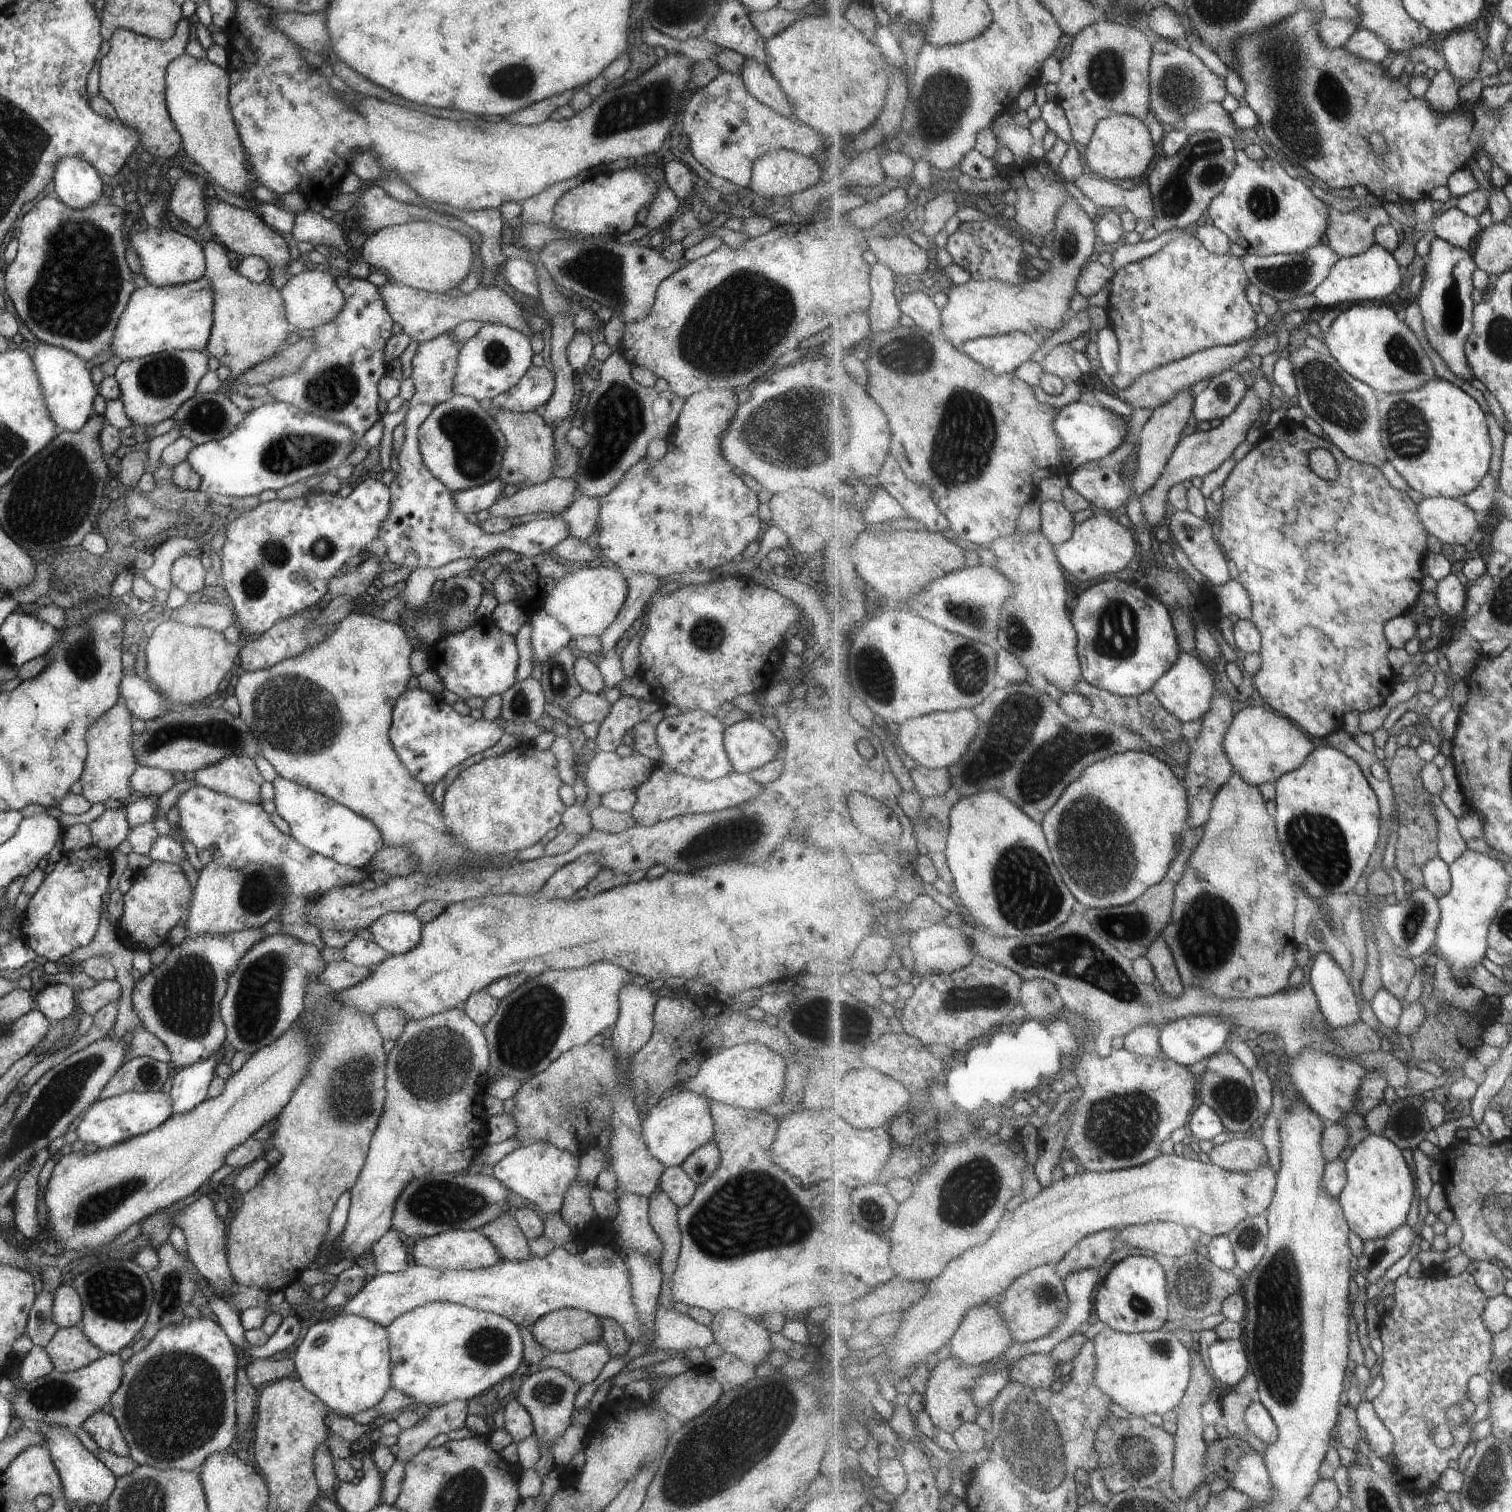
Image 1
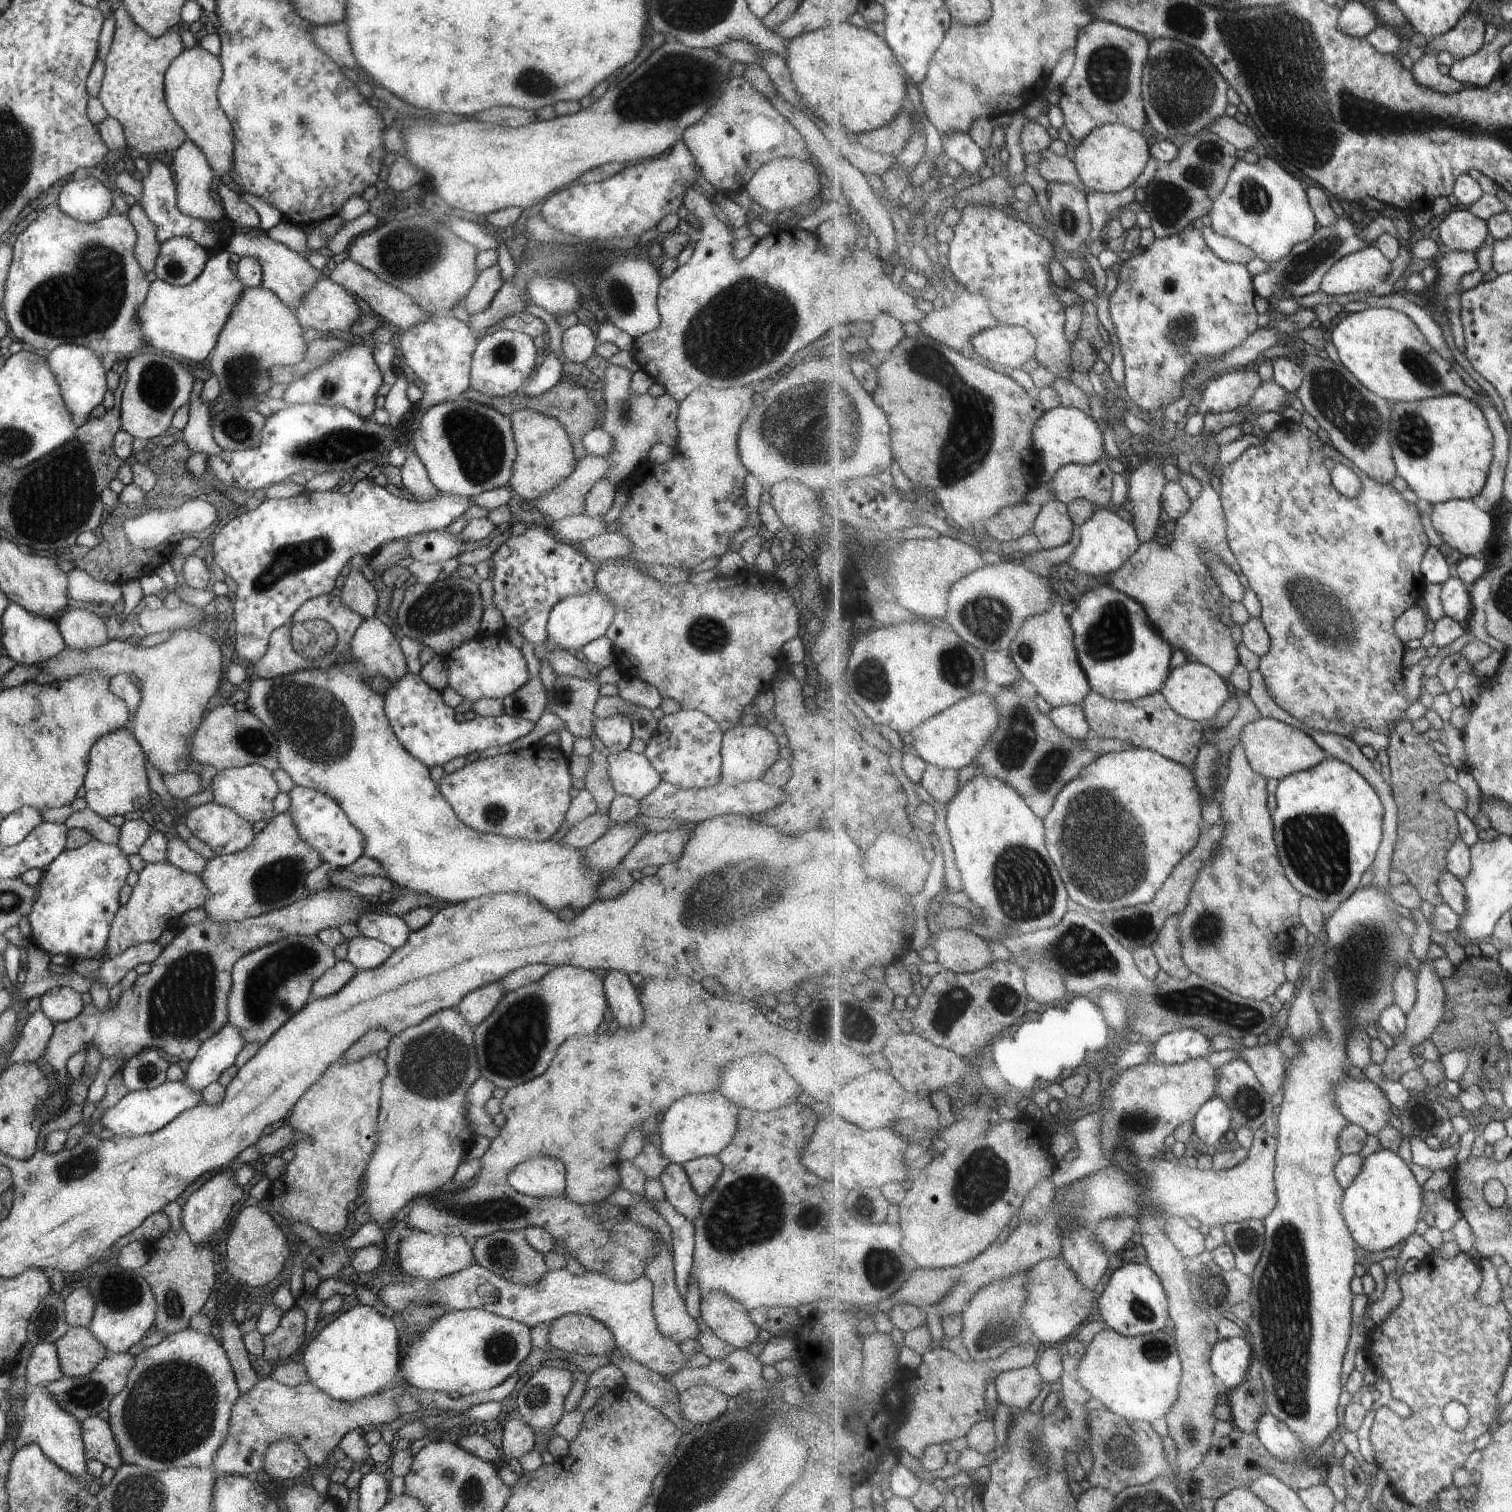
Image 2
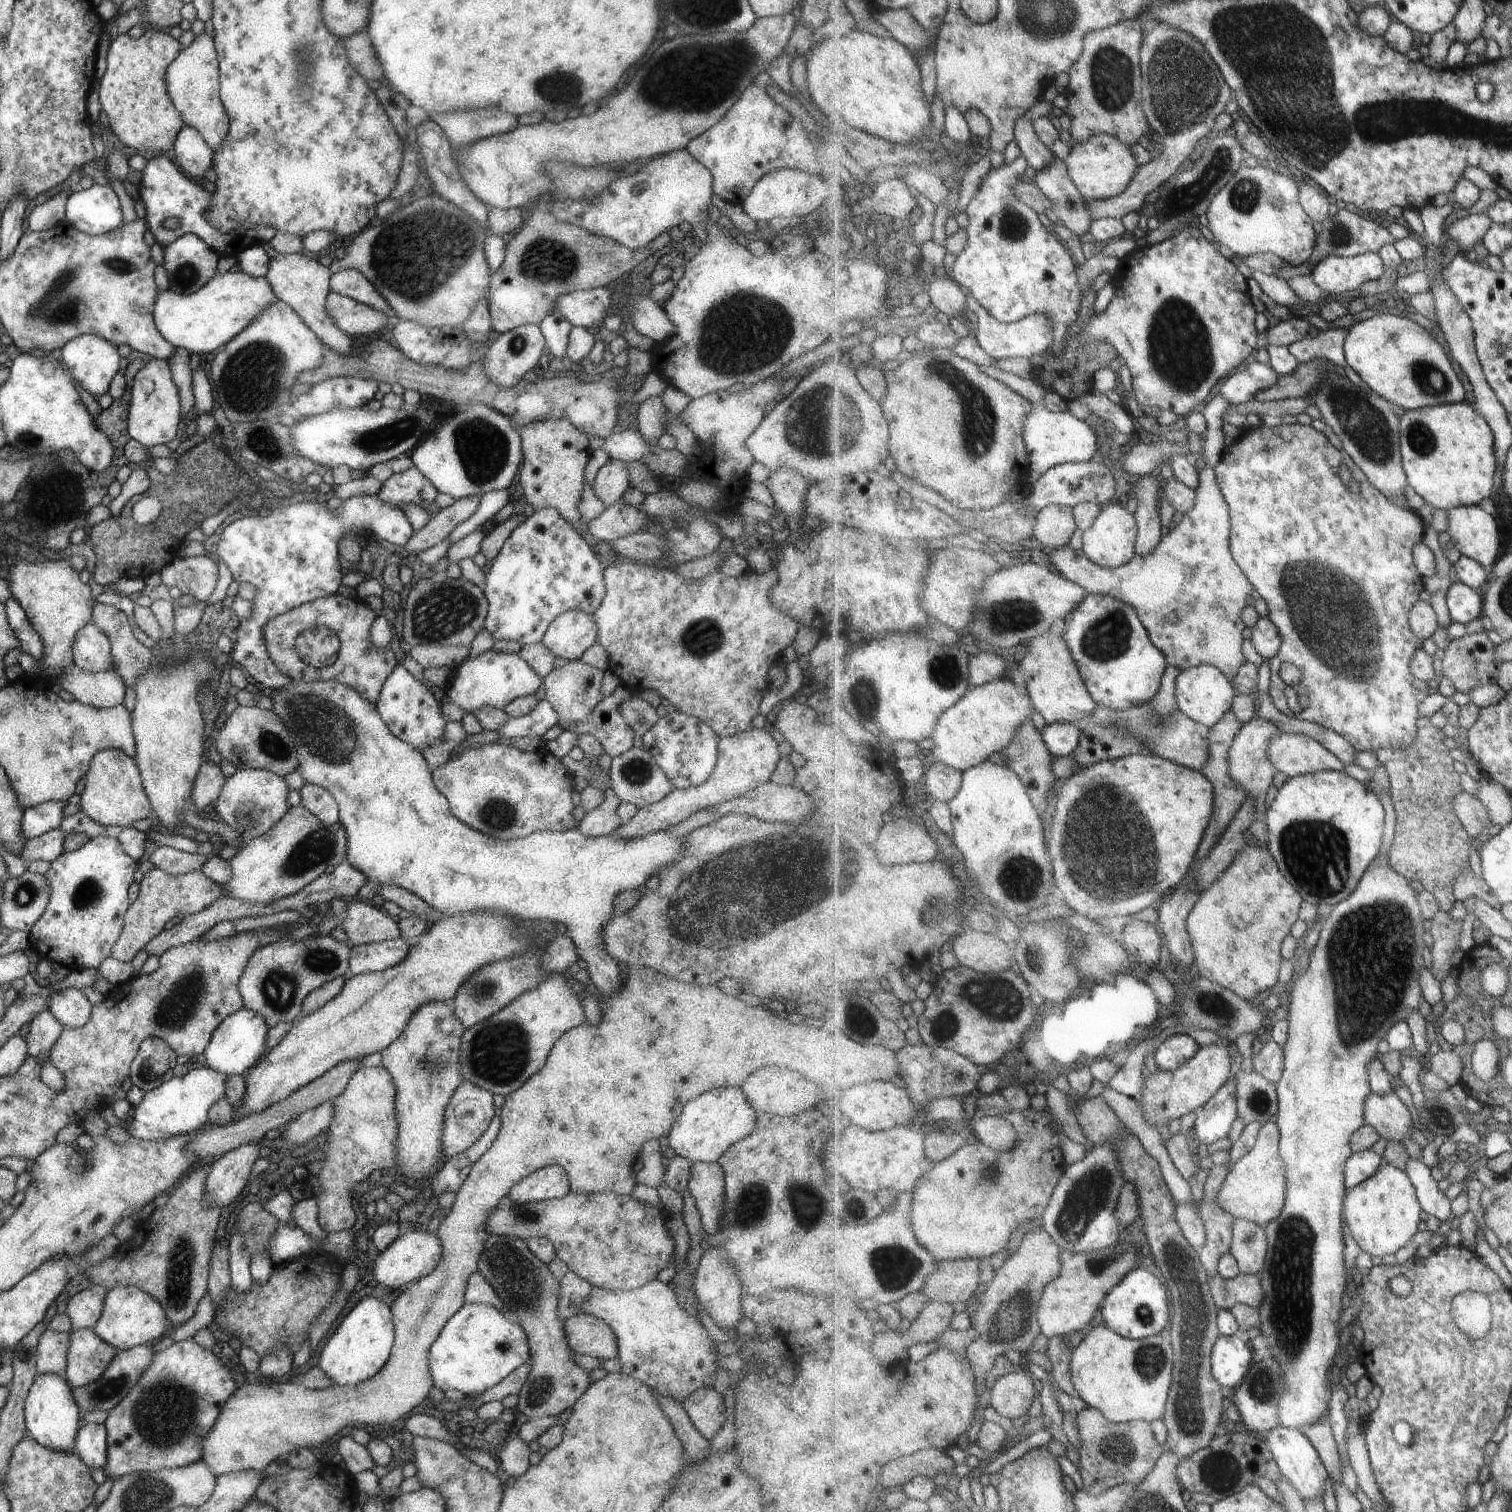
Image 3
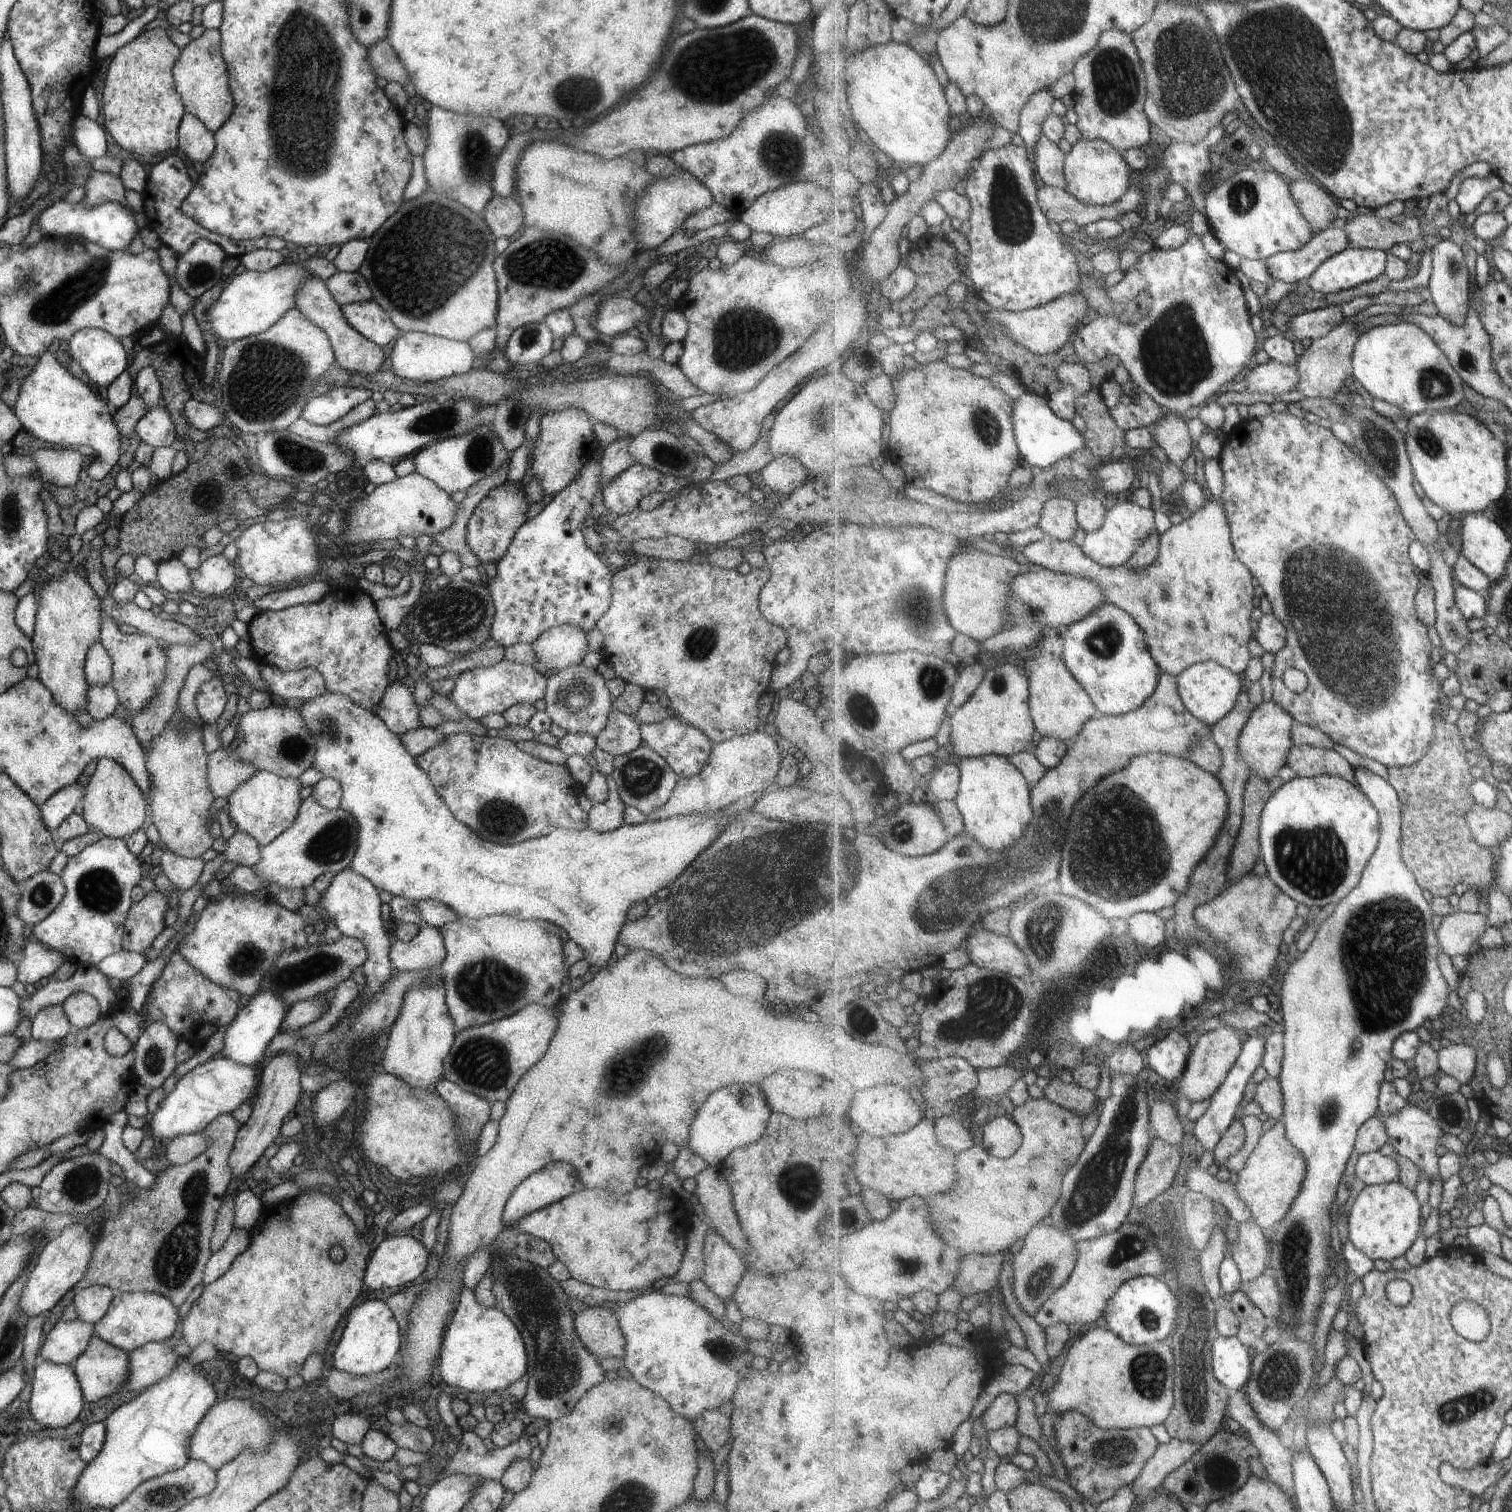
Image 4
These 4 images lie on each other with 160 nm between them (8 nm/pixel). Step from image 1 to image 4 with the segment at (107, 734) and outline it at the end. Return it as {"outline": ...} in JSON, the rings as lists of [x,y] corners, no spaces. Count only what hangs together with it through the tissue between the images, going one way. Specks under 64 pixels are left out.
{"outline":[[[101,757],[95,764],[94,772],[84,787],[80,800],[81,816],[91,829],[98,830],[103,837],[123,839],[148,822],[148,804],[140,788],[129,773],[114,760]]]}

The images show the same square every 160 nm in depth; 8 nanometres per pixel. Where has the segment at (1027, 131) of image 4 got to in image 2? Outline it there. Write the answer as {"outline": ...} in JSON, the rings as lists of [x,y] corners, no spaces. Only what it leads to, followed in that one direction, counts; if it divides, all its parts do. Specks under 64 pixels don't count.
{"outline":[[[1044,150],[1040,153],[1041,162],[1037,164],[1039,174],[1048,182],[1067,183],[1075,185],[1087,194],[1089,190],[1080,181],[1076,164],[1067,155],[1058,155],[1053,150]]]}

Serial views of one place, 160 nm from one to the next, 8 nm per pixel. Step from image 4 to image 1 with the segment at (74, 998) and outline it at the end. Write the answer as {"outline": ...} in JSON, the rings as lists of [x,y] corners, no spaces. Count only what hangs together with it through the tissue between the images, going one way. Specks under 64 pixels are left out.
{"outline":[[[62,983],[45,984],[35,996],[37,1010],[52,1022],[64,1019],[73,1011],[73,988]]]}

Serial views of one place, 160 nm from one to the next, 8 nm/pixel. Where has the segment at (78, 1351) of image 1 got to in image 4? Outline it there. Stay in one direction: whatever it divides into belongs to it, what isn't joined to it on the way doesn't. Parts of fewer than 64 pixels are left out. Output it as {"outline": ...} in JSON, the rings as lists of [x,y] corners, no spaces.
{"outline":[[[95,1335],[71,1365],[86,1402],[118,1392],[129,1374],[128,1354]]]}

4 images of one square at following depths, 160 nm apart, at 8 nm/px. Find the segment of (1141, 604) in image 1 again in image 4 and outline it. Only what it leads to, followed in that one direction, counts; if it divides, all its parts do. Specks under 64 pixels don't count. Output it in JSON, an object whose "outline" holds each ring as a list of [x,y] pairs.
{"outline":[[[1105,602],[1087,618],[1069,626],[1063,634],[1062,659],[1104,715],[1124,715],[1140,709],[1159,686],[1160,666],[1152,657],[1144,631],[1132,615],[1109,602]]]}

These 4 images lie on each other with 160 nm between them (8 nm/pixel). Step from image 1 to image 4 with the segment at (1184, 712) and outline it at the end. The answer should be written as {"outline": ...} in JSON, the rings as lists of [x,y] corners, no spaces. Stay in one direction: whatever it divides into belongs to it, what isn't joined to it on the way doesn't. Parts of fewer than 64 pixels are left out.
{"outline":[[[1217,661],[1194,664],[1178,676],[1178,690],[1185,706],[1198,719],[1211,726],[1216,725],[1235,708],[1240,692],[1245,687],[1246,684],[1242,676],[1236,675]]]}

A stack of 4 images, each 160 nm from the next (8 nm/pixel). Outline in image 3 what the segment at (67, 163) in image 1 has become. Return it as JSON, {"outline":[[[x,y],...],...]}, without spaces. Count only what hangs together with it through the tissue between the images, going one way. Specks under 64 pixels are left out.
{"outline":[[[93,183],[86,190],[78,187],[64,204],[64,219],[82,233],[95,236],[121,226],[120,201],[109,184]]]}

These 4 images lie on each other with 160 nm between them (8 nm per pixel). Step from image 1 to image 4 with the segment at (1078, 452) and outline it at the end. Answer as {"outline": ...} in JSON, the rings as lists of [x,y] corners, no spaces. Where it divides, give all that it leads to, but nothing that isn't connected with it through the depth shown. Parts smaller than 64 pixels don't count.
{"outline":[[[1019,391],[1018,397],[1014,399],[1013,422],[1023,461],[1029,464],[1034,472],[1052,469],[1055,464],[1072,457],[1074,452],[1086,446],[1084,435],[1072,421],[1059,418],[1047,401],[1032,392]]]}

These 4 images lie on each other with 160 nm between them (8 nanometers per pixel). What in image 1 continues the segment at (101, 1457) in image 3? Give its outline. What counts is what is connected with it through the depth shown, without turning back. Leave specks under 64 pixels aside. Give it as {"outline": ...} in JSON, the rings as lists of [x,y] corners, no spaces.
{"outline":[[[94,1412],[81,1424],[81,1430],[89,1435],[101,1451],[113,1453],[115,1456],[127,1457],[128,1446],[118,1429],[113,1415],[101,1412]]]}

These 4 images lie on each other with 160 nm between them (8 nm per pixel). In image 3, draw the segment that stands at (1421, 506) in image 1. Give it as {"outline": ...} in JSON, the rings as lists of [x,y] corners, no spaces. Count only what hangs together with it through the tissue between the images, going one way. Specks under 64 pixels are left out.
{"outline":[[[1479,506],[1447,511],[1449,534],[1462,555],[1479,562],[1492,575],[1502,553],[1502,538],[1497,520]]]}

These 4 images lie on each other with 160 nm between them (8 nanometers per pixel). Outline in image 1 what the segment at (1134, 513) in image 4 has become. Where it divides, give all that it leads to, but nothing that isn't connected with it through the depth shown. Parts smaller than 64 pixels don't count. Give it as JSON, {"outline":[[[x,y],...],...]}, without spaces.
{"outline":[[[1107,514],[1093,515],[1076,525],[1073,538],[1056,546],[1056,555],[1062,567],[1081,582],[1101,578],[1107,574],[1117,574],[1129,566],[1129,562],[1139,553],[1137,538],[1131,529],[1119,524]]]}

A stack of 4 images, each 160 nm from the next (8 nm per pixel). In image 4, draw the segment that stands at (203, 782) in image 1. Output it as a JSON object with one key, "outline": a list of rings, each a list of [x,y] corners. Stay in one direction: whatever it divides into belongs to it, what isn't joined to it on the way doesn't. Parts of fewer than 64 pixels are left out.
{"outline":[[[255,771],[228,796],[224,808],[227,808],[235,830],[247,833],[260,847],[271,842],[293,822],[302,800],[299,790],[301,783],[298,778],[280,777],[269,771]]]}

